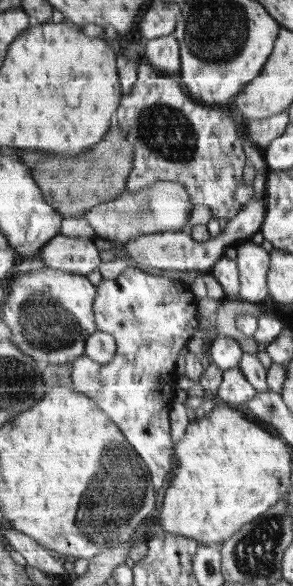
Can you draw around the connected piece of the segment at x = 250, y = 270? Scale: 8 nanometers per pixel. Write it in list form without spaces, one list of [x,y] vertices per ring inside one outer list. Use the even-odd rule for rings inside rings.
[[[249,240],[238,245],[238,268],[240,272],[241,291],[236,298],[250,303],[262,303],[263,300],[270,298],[270,286],[268,284],[268,274],[271,270],[271,253],[266,244],[255,244]]]

